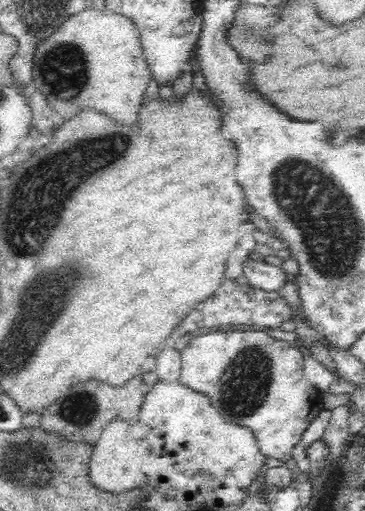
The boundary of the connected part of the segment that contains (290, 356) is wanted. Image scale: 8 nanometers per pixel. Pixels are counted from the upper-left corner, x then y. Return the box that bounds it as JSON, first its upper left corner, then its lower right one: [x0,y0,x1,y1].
[178,330,323,463]

